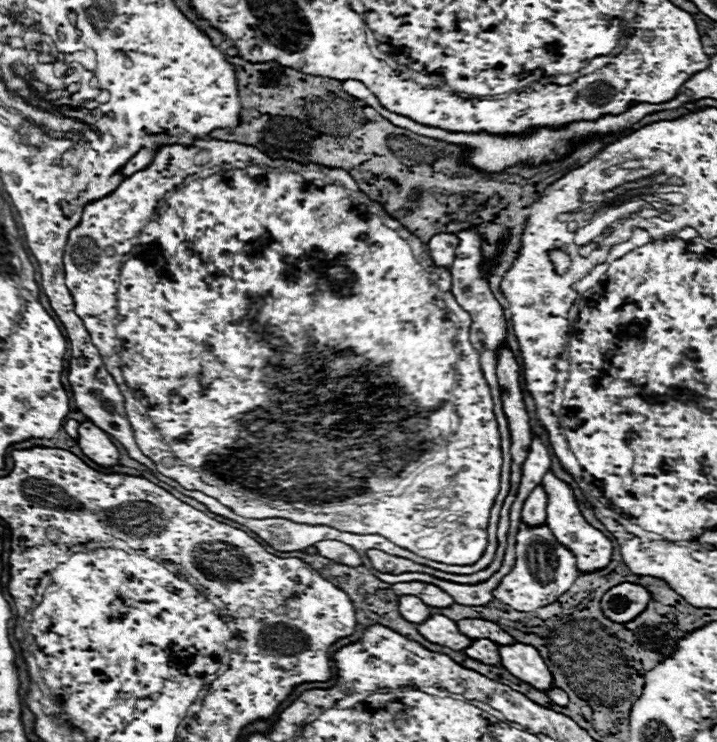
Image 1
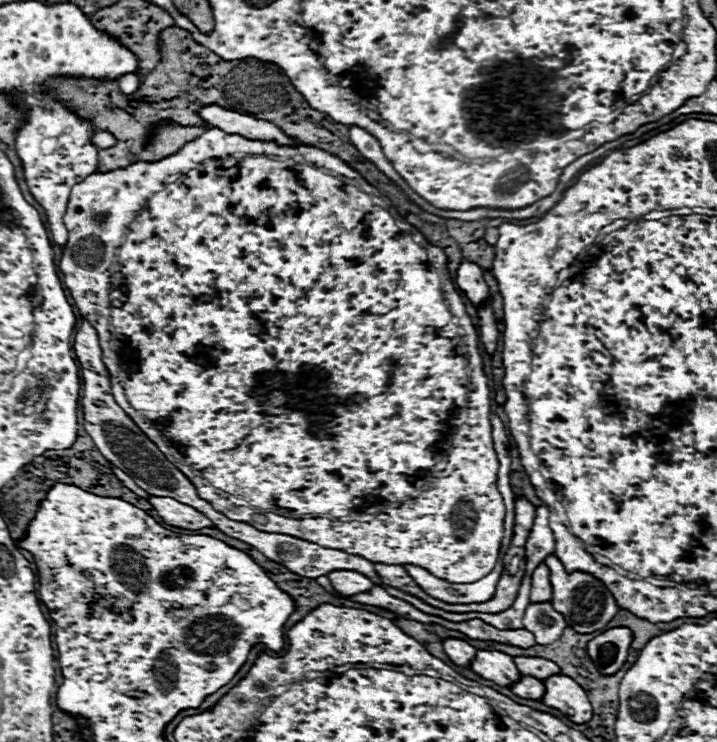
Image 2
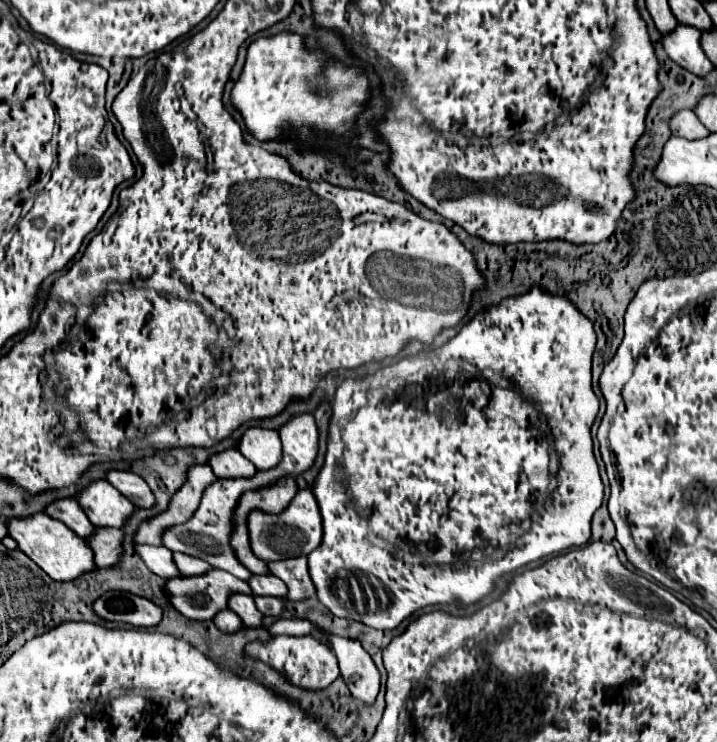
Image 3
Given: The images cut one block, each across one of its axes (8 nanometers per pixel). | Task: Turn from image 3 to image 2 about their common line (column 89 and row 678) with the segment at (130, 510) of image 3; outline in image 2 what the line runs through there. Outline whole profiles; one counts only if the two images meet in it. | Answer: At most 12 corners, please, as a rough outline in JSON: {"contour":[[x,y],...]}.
{"contour":[[476,650],[470,668],[498,686],[520,678],[512,656]]}

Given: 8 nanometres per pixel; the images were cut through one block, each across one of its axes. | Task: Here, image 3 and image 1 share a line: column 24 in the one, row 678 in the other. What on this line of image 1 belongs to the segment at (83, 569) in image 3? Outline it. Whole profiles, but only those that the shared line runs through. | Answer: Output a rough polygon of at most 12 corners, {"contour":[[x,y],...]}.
{"contour":[[500,646],[512,676],[548,692],[554,676],[534,646]]}

